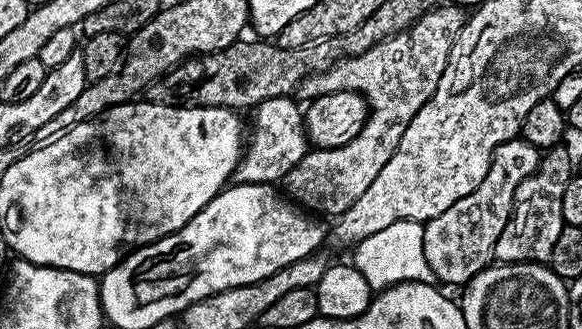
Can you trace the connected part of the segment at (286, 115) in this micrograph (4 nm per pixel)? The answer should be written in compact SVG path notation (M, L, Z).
M291 96L286 97L275 97L274 99L266 99L262 104L255 106L251 110L250 116L252 116L252 125L250 121L250 132L246 137L246 148L241 156L239 163L236 164L236 169L232 172L232 181L237 185L271 185L275 186L277 183L283 182L284 177L289 171L303 159L310 151L310 142L308 139L308 132L304 126L304 109L301 106L296 106L292 102L293 98Z

